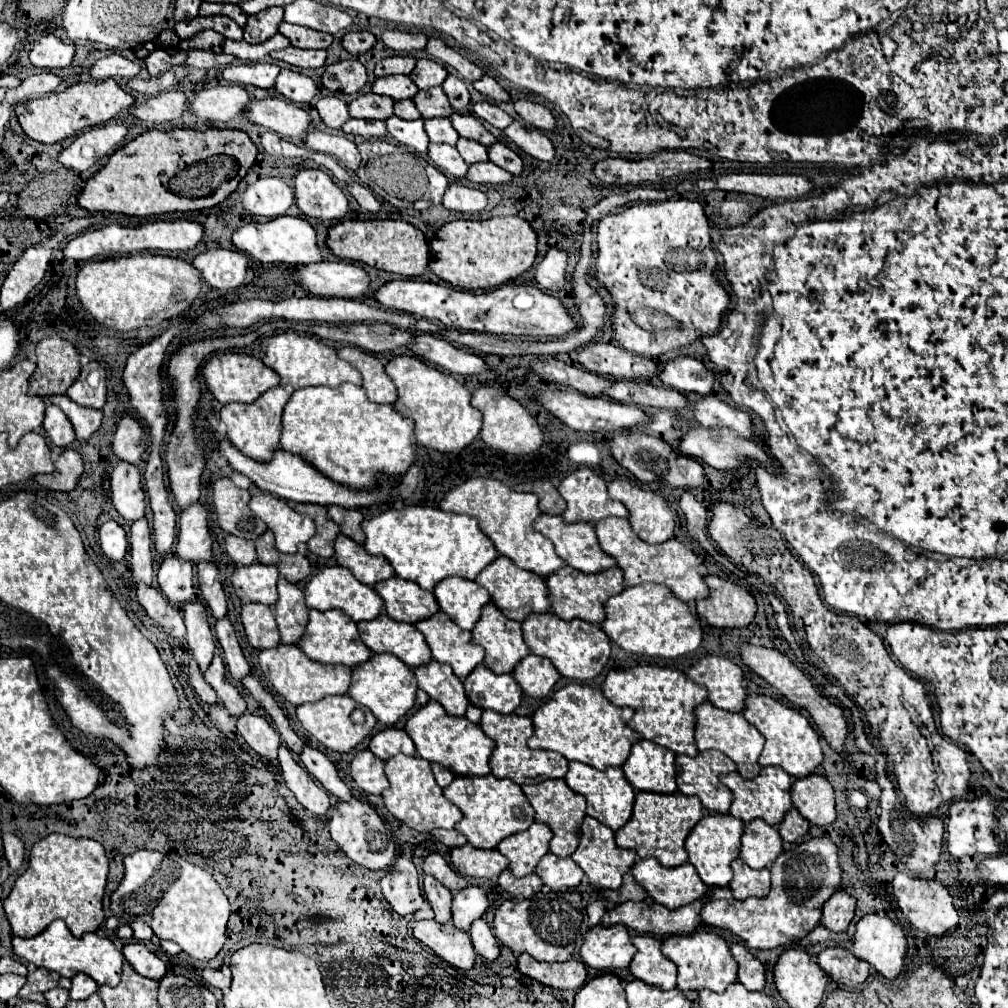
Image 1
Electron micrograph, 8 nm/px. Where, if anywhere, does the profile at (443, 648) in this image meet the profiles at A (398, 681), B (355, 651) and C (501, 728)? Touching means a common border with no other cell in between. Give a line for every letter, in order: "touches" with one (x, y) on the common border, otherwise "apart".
A: apart
B: apart
C: apart

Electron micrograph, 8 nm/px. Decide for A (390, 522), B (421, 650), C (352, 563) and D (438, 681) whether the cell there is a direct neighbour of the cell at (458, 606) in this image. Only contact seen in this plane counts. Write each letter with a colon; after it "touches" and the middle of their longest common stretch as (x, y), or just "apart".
A: touches (453, 576)
B: apart
C: apart
D: apart

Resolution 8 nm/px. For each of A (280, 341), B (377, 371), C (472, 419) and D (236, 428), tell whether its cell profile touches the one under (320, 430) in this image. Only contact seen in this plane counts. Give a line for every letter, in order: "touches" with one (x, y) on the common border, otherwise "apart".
A: touches (329, 386)
B: touches (371, 400)
C: touches (410, 420)
D: touches (280, 420)

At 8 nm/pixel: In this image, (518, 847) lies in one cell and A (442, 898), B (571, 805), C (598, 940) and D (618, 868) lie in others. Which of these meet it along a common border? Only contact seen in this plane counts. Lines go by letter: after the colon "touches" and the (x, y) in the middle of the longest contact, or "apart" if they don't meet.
A: apart
B: touches (549, 829)
C: apart
D: apart

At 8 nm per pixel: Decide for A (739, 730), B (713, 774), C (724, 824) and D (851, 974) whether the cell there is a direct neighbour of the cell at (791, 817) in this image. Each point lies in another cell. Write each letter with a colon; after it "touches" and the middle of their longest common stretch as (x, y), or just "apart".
A: apart
B: apart
C: apart
D: apart

